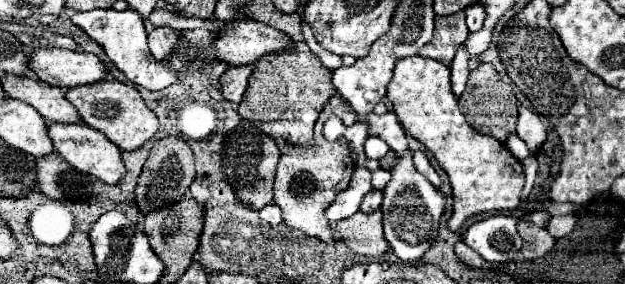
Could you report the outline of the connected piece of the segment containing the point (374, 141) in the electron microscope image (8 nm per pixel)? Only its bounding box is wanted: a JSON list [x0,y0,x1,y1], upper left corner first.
[364,138,390,160]

